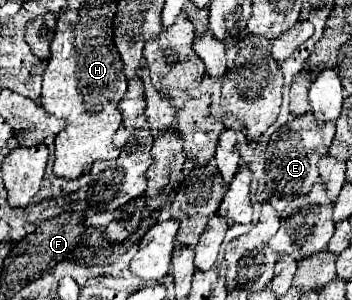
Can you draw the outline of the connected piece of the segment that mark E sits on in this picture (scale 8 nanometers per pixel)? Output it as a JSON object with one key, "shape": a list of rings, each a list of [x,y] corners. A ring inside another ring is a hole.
{"shape":[[[310,111],[278,127],[272,133],[266,149],[266,185],[270,189],[270,195],[278,195],[280,199],[292,201],[298,195],[308,193],[310,187],[320,177],[318,161],[322,159],[324,153],[328,153],[332,139],[334,139],[334,123],[318,125],[316,119],[312,119]]]}

